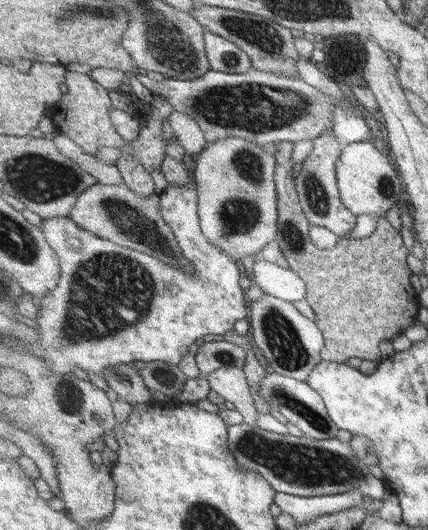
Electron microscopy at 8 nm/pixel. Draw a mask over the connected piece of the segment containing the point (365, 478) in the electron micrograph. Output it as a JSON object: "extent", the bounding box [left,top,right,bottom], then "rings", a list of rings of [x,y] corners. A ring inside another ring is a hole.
{"extent":[228,421,390,500],"rings":[[[244,421],[228,430],[229,448],[241,466],[239,470],[257,470],[279,493],[307,498],[361,490],[365,496],[382,500],[390,489],[385,478],[377,479],[369,471],[369,463],[357,457],[350,442],[281,435]]]}

